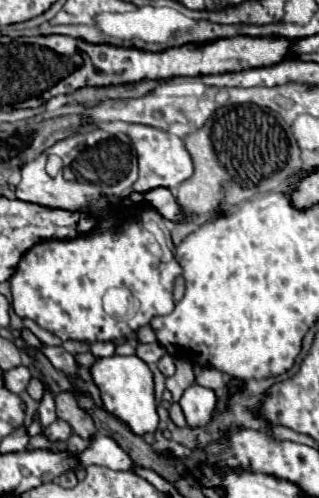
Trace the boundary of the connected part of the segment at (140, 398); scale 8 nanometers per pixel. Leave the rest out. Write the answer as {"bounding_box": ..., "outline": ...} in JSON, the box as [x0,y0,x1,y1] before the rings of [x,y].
{"bounding_box":[89,356,159,436],"outline":[[[111,356],[111,358],[99,358],[89,368],[93,382],[97,384],[103,400],[103,408],[119,418],[129,430],[137,436],[145,436],[157,430],[159,416],[155,410],[155,396],[153,396],[153,374],[149,366],[139,360],[137,356]]]}

